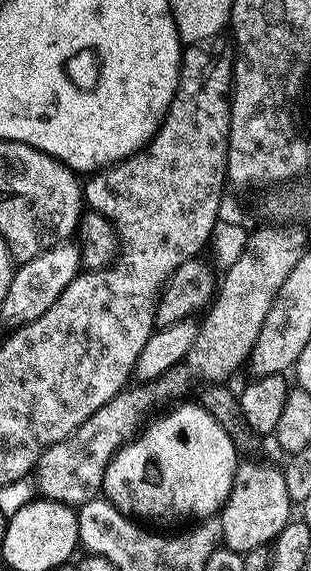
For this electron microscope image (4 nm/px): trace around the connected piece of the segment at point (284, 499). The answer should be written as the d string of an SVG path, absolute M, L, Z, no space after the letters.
M239 460L232 479L230 497L220 510L222 540L225 548L245 555L256 547L267 547L291 521L292 502L279 466L266 461Z

